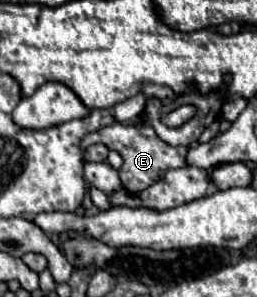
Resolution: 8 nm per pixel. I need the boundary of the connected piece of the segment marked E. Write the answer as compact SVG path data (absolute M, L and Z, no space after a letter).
M113 122L109 126L103 126L91 134L87 134L83 138L83 144L105 144L109 150L115 150L121 154L123 158L123 166L119 170L119 178L123 182L123 188L127 188L129 192L139 192L147 186L151 186L165 170L169 168L183 168L185 166L185 154L187 154L187 146L169 146L167 142L163 142L157 132L151 126L139 124L121 124L121 122Z

